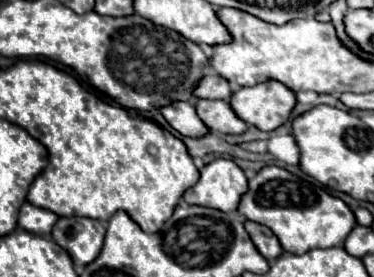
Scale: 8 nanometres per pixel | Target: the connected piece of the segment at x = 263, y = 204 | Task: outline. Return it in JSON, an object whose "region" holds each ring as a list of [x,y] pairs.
{"region":[[[263,166],[253,178],[249,178],[249,190],[245,192],[245,196],[241,196],[237,212],[241,216],[245,216],[247,220],[263,224],[269,230],[273,230],[273,234],[279,238],[283,250],[287,250],[291,254],[305,254],[313,248],[341,246],[343,240],[347,238],[347,234],[351,232],[351,228],[357,224],[351,208],[341,198],[335,198],[335,196],[327,194],[327,190],[323,186],[313,186],[309,182],[303,182],[295,174],[287,172],[285,168],[277,168],[277,166]]]}

